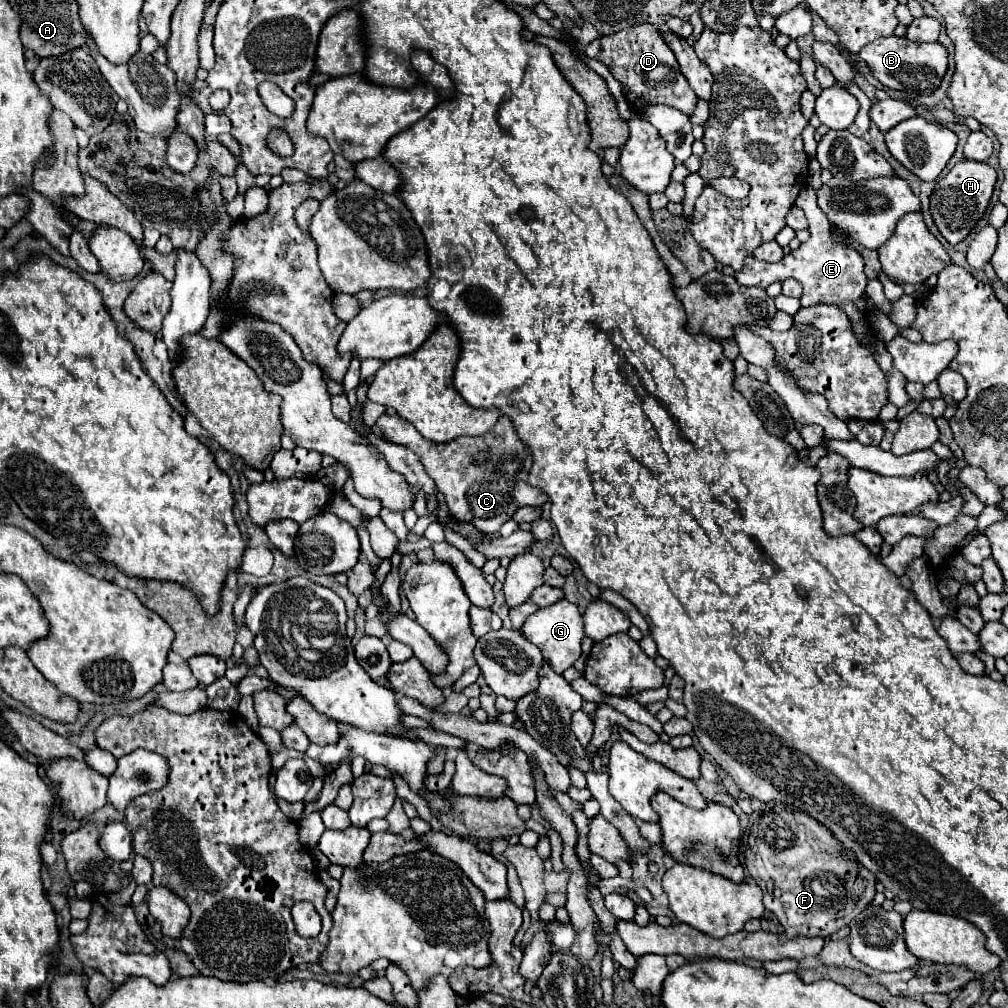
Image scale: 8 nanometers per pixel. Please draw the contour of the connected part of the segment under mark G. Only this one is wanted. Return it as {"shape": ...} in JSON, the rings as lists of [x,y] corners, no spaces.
{"shape":[[[559,599],[557,603],[543,607],[543,609],[535,611],[533,615],[529,615],[521,627],[521,635],[527,641],[535,643],[543,651],[543,659],[551,665],[551,669],[561,675],[565,669],[569,669],[581,657],[581,641],[585,637],[583,617],[575,603],[571,603],[567,599]]]}

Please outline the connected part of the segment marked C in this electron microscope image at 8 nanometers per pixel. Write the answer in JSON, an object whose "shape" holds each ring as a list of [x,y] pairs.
{"shape":[[[383,413],[377,419],[377,425],[391,443],[417,453],[425,473],[445,495],[449,513],[453,517],[463,517],[463,521],[471,521],[471,525],[479,525],[483,533],[499,533],[501,525],[509,521],[519,507],[541,507],[549,501],[543,489],[529,485],[527,475],[533,463],[531,449],[519,439],[511,419],[505,415],[501,415],[499,421],[481,437],[457,437],[447,443],[431,443],[399,415]]]}

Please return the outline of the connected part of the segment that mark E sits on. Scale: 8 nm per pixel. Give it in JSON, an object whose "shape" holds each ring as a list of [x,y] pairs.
{"shape":[[[803,187],[799,197],[795,199],[795,205],[799,205],[799,209],[803,209],[803,213],[809,219],[809,239],[805,243],[801,243],[799,249],[791,251],[787,257],[783,257],[783,261],[779,261],[775,265],[763,263],[763,261],[755,259],[753,255],[747,255],[745,261],[743,261],[743,269],[739,273],[735,273],[735,279],[737,279],[739,285],[763,287],[765,289],[775,279],[783,281],[787,277],[793,277],[803,287],[803,295],[801,295],[801,305],[803,307],[811,307],[811,305],[819,305],[819,303],[839,305],[849,315],[849,319],[853,323],[853,331],[857,333],[859,343],[863,343],[863,335],[873,333],[869,323],[865,321],[867,319],[865,313],[861,313],[855,307],[855,301],[865,295],[865,285],[867,285],[867,277],[863,273],[863,257],[853,247],[841,247],[839,243],[835,243],[831,239],[829,219],[819,209],[817,195],[815,195],[813,187]]]}

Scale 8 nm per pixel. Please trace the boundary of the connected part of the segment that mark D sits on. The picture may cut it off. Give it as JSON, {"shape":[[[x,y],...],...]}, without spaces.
{"shape":[[[641,23],[635,27],[627,27],[615,35],[599,37],[585,47],[585,55],[589,59],[597,59],[603,65],[607,65],[611,75],[621,83],[631,111],[637,115],[645,109],[645,105],[657,105],[657,103],[675,107],[685,115],[691,115],[697,105],[697,95],[693,93],[687,79],[679,71],[677,59],[669,49],[669,45],[663,41],[659,27]]]}

